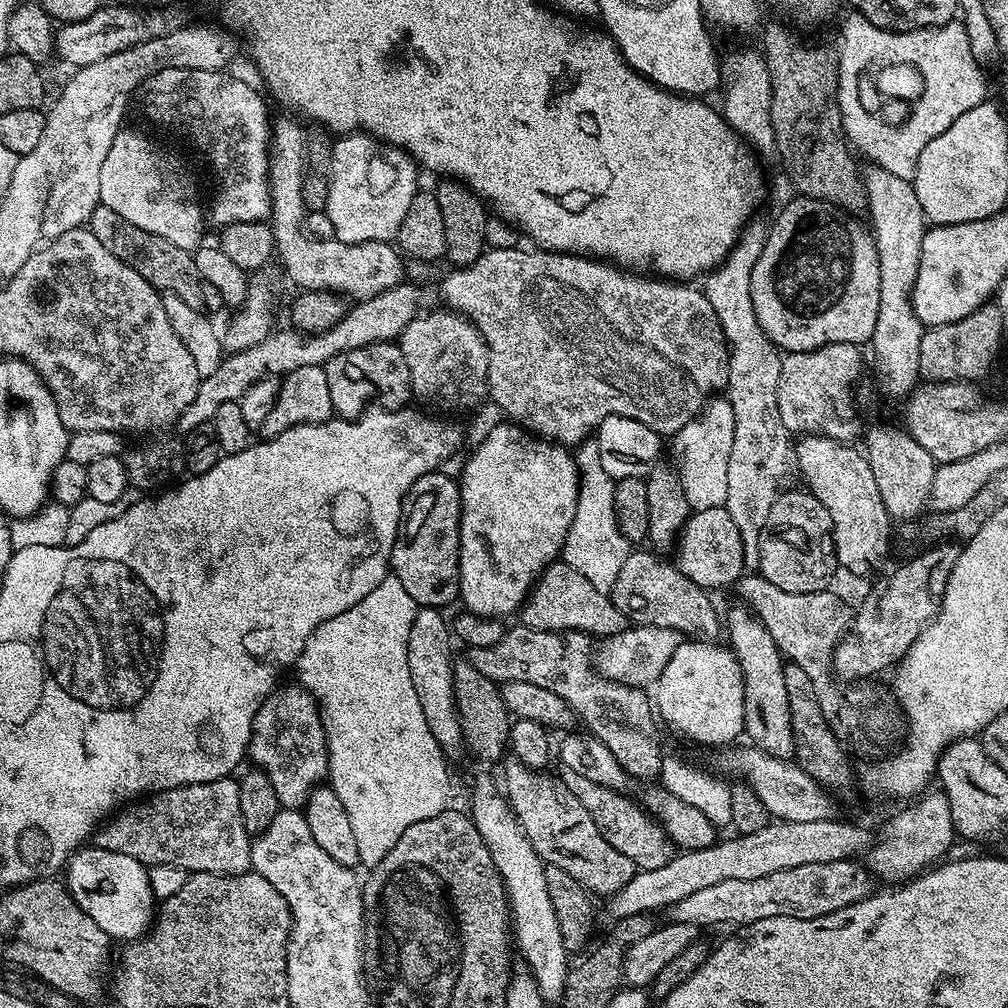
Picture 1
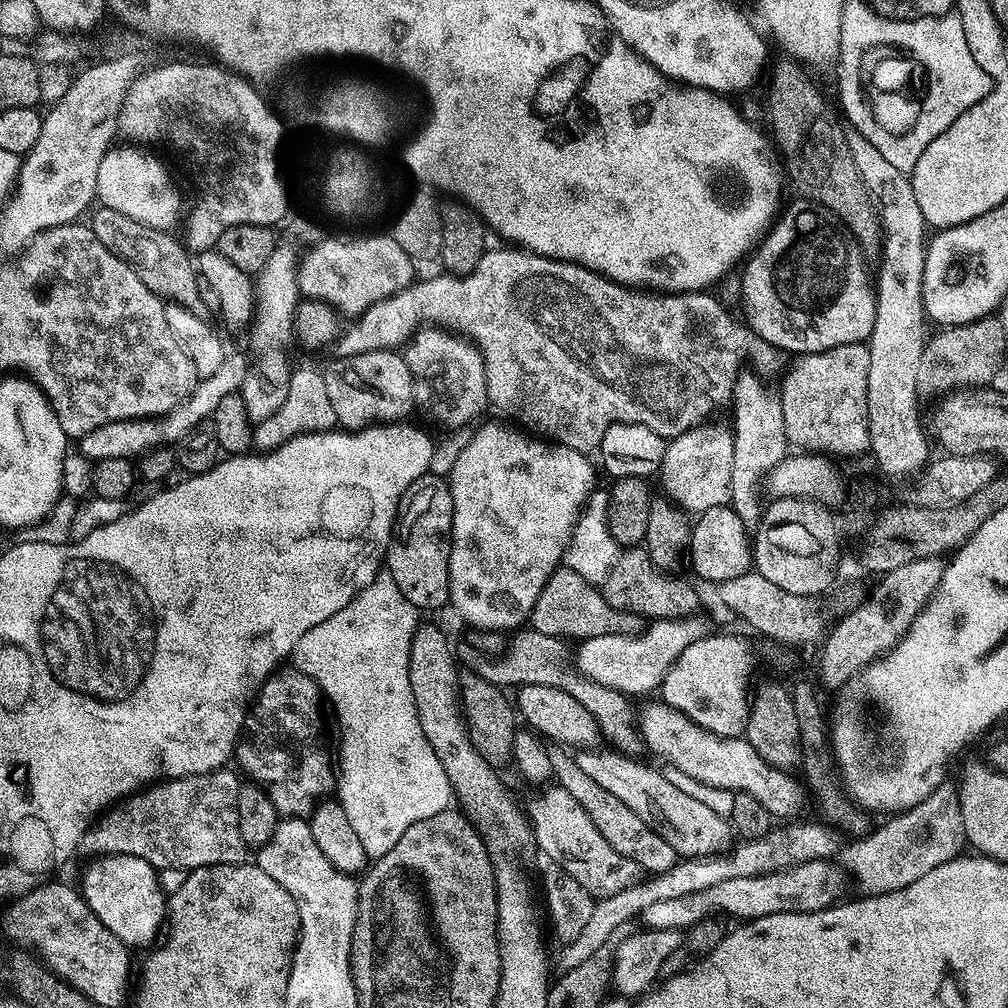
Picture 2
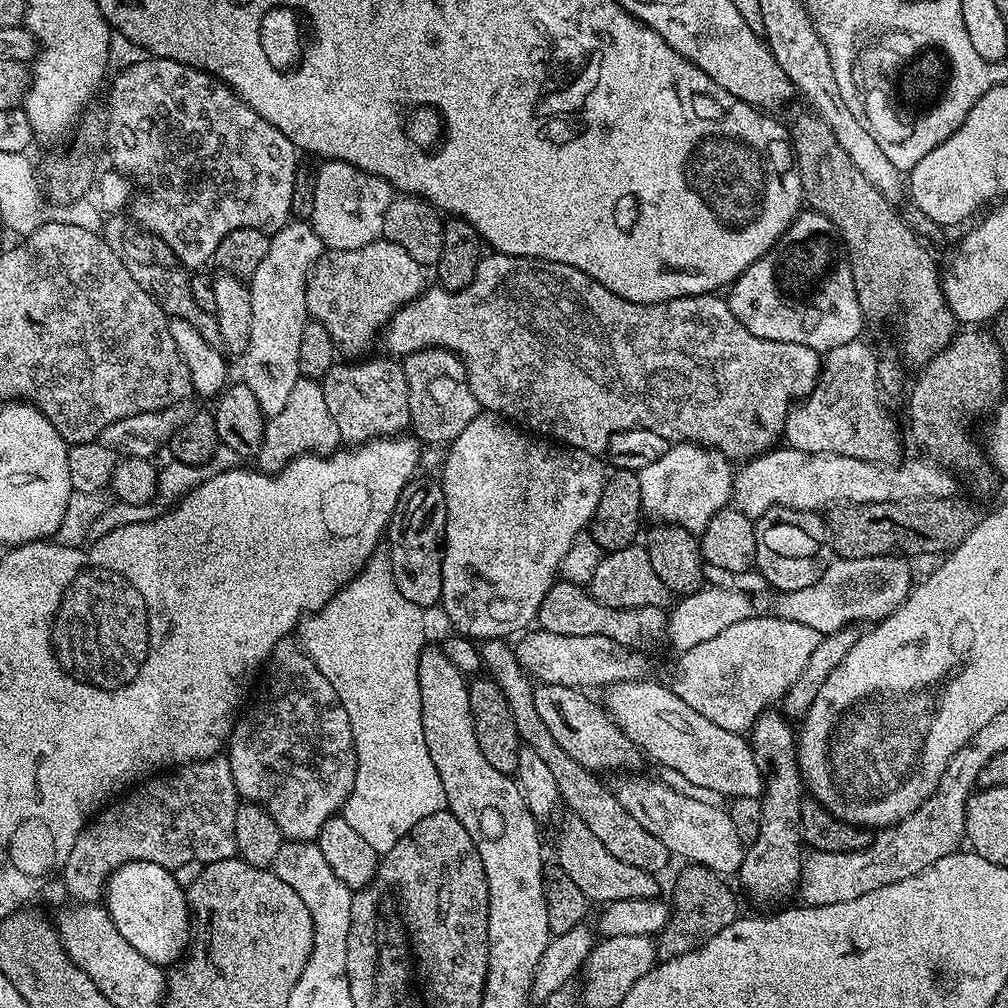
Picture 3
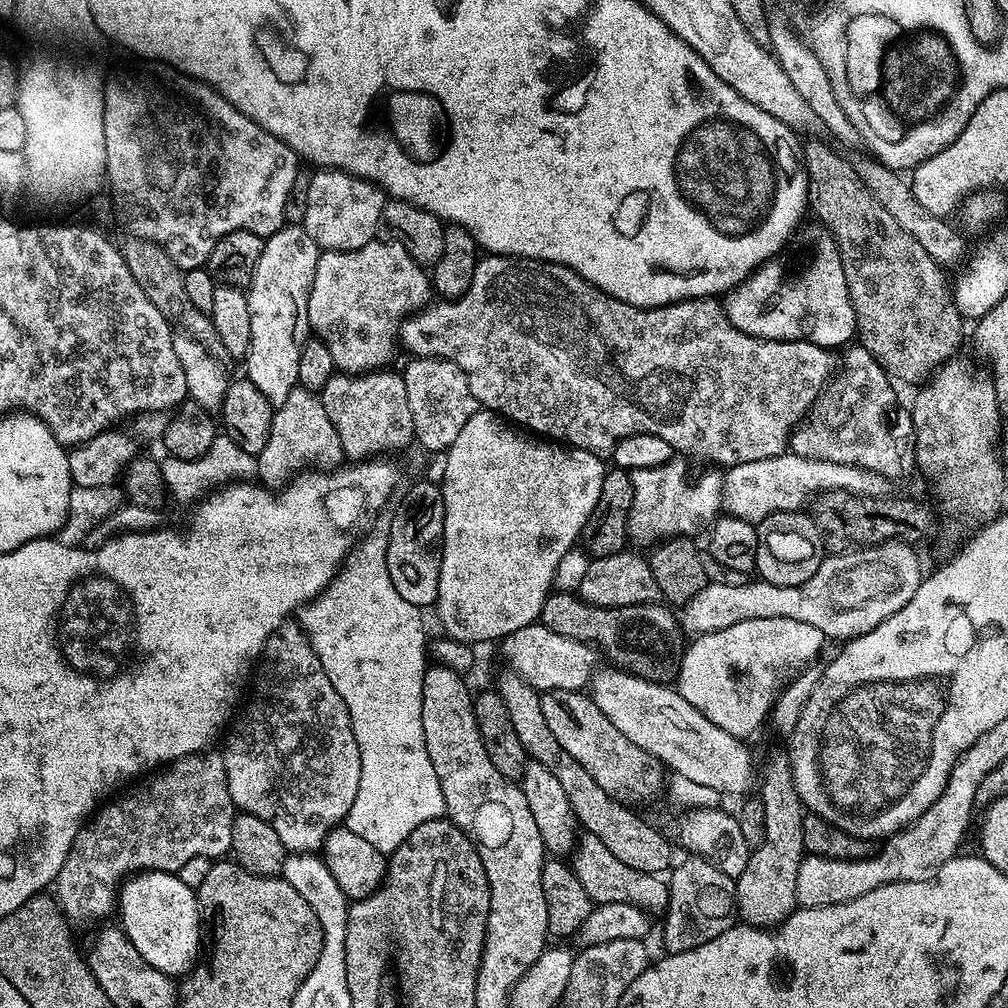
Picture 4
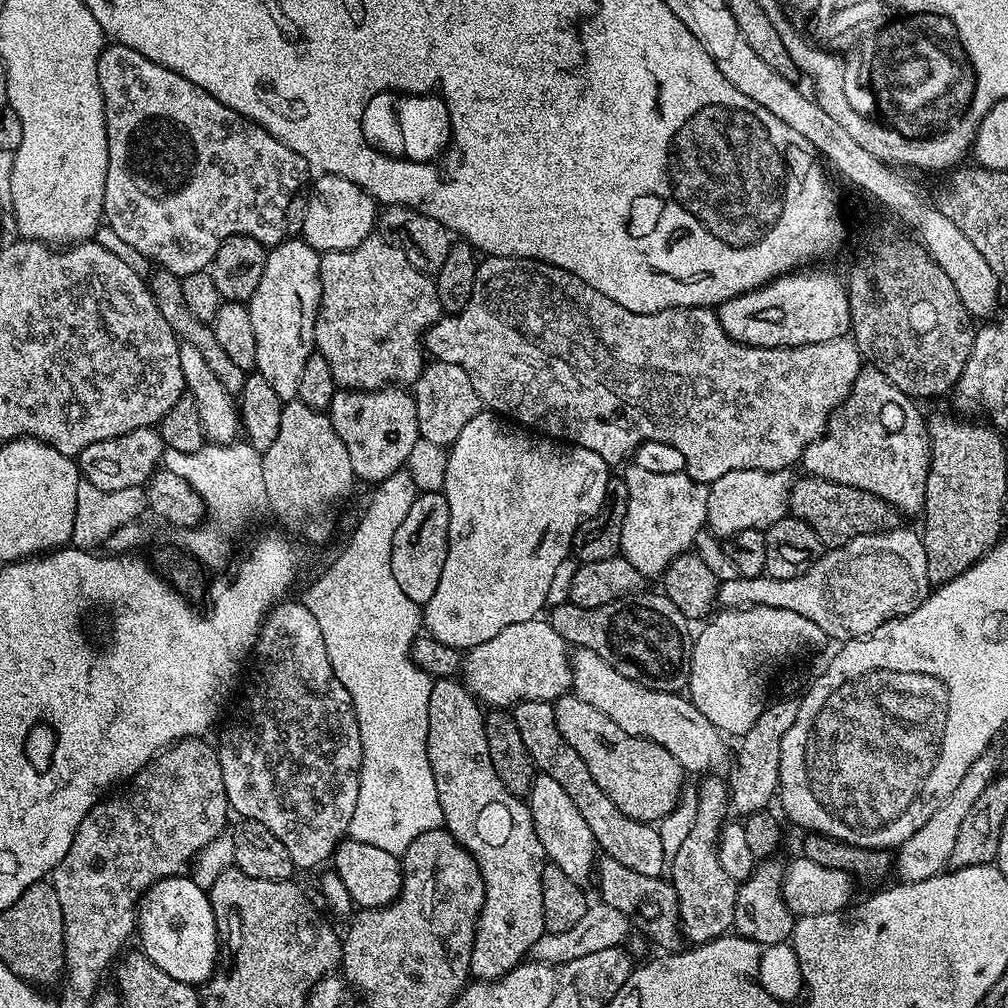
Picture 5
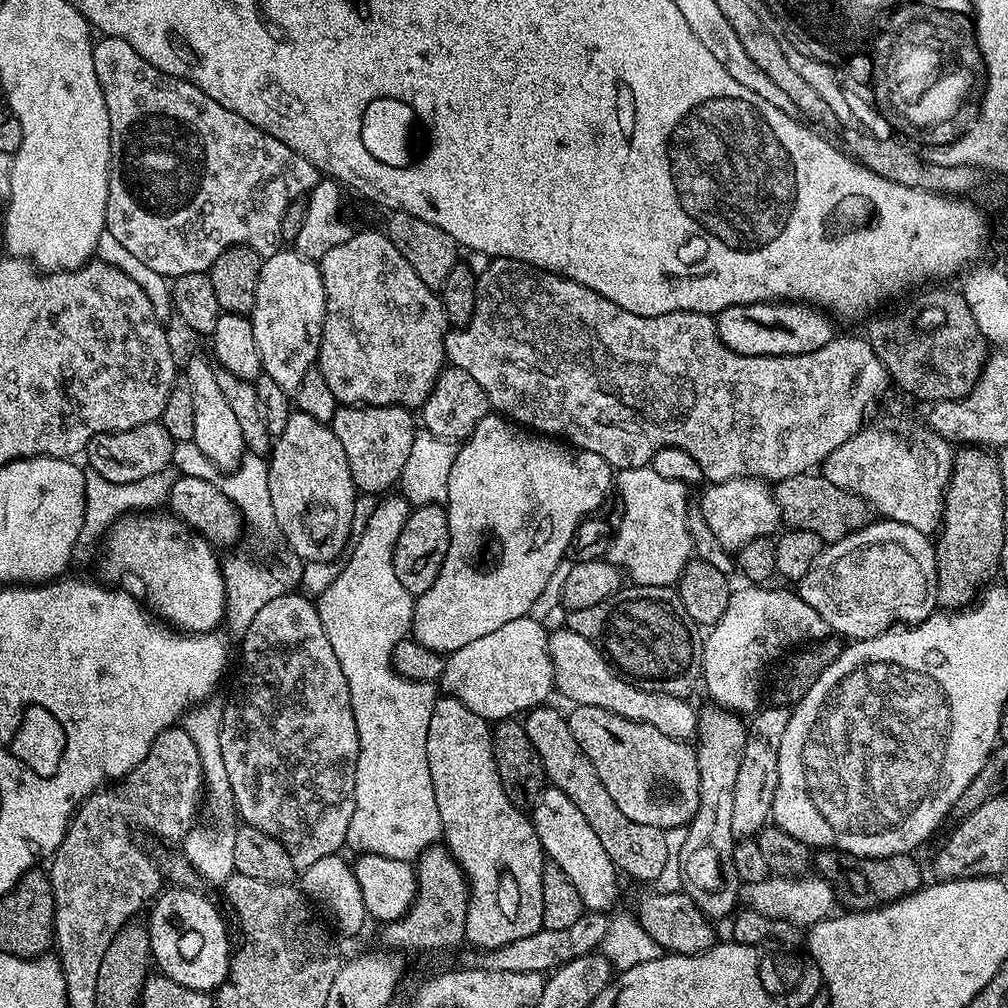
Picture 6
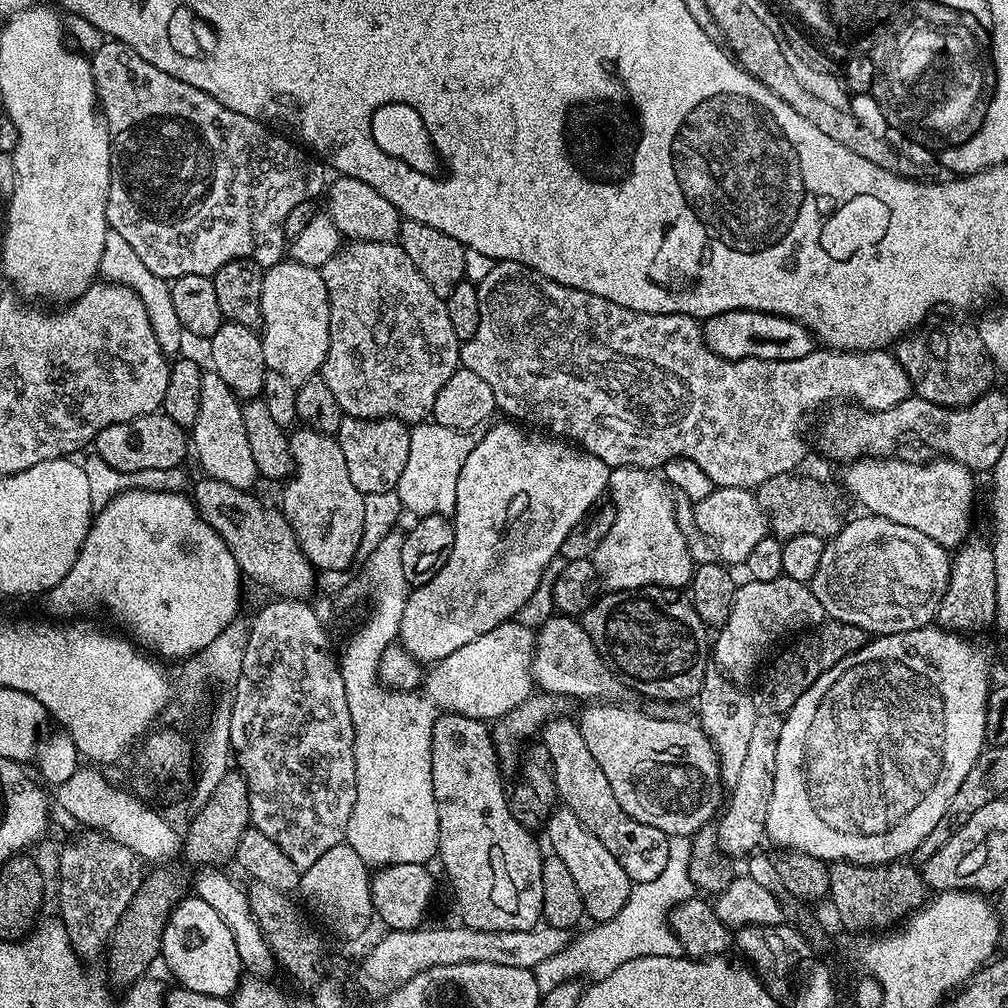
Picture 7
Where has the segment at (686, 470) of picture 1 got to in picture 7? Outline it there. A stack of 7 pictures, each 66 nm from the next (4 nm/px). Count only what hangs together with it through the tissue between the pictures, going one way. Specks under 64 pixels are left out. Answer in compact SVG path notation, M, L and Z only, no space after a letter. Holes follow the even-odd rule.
M614 468L608 473L610 503L616 507L614 524L602 542L598 542L590 559L596 567L599 583L610 592L635 593L637 588L671 588L679 590L692 579L694 561L687 550L686 541L675 521L674 492L663 475L651 468Z

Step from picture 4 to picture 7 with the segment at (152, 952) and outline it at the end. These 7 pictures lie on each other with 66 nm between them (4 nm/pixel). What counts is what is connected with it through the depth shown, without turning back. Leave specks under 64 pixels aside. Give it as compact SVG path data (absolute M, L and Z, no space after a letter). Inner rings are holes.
M195 894L185 895L170 914L162 934L160 956L172 971L175 983L198 994L231 997L242 979L238 946L234 946L230 929L224 925L222 918L218 918L217 912Z

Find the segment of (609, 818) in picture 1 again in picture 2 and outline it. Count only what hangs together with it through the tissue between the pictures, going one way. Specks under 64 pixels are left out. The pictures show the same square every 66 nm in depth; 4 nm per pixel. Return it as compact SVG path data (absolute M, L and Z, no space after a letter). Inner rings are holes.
M559 752L552 753L551 768L555 783L562 789L569 791L578 804L583 806L590 820L594 822L594 826L598 827L598 832L602 834L606 842L617 850L618 854L622 854L624 858L639 864L641 871L649 875L664 873L677 863L678 857L676 851L670 846L659 832L652 831L634 811L628 806L623 805L614 794L610 794L608 790L603 790L598 782L593 782L581 769L575 759L569 755L564 756Z

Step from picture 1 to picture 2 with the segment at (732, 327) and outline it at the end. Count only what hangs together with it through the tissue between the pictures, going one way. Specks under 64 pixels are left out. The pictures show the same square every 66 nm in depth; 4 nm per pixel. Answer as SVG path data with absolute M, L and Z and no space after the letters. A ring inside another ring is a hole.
M748 370L737 377L732 391L730 413L736 419L736 428L732 432L734 458L732 459L732 498L730 506L739 516L759 517L762 512L756 494L756 486L767 477L768 471L783 460L789 451L786 426L782 422L782 406L779 395L772 393L762 384L757 375L751 376Z

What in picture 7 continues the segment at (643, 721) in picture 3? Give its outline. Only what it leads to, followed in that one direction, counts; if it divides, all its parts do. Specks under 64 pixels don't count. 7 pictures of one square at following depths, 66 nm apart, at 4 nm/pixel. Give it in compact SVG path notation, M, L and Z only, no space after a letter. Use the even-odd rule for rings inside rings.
M553 614L538 631L536 653L532 656L532 679L544 694L559 696L582 696L586 702L600 702L605 698L616 698L622 685L613 676L608 663L598 654L590 634L586 634L583 623L570 616Z

